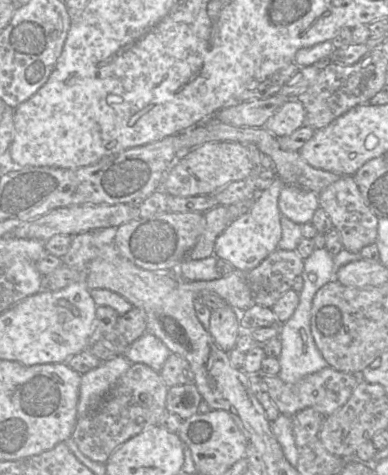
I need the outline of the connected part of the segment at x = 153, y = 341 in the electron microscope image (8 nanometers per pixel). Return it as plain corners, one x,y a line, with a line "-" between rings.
145,332
137,340
129,345
124,356
131,363
142,363
159,372
171,351
156,336

